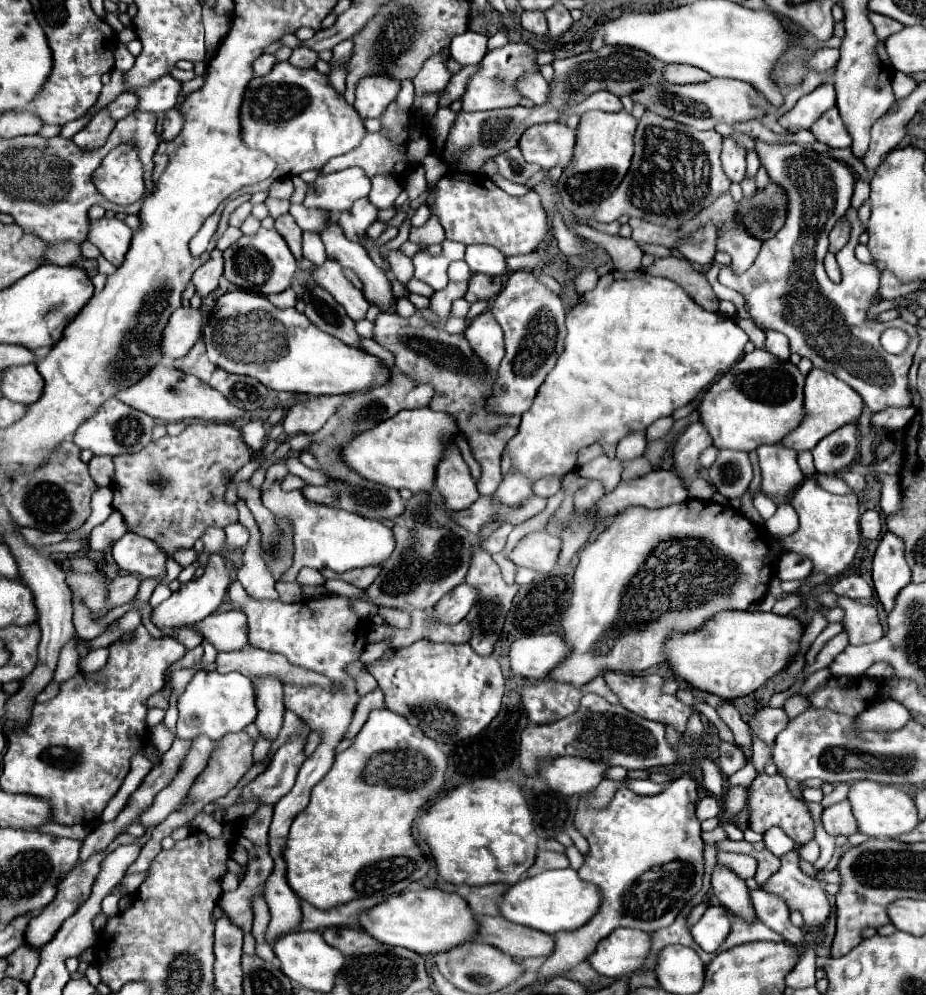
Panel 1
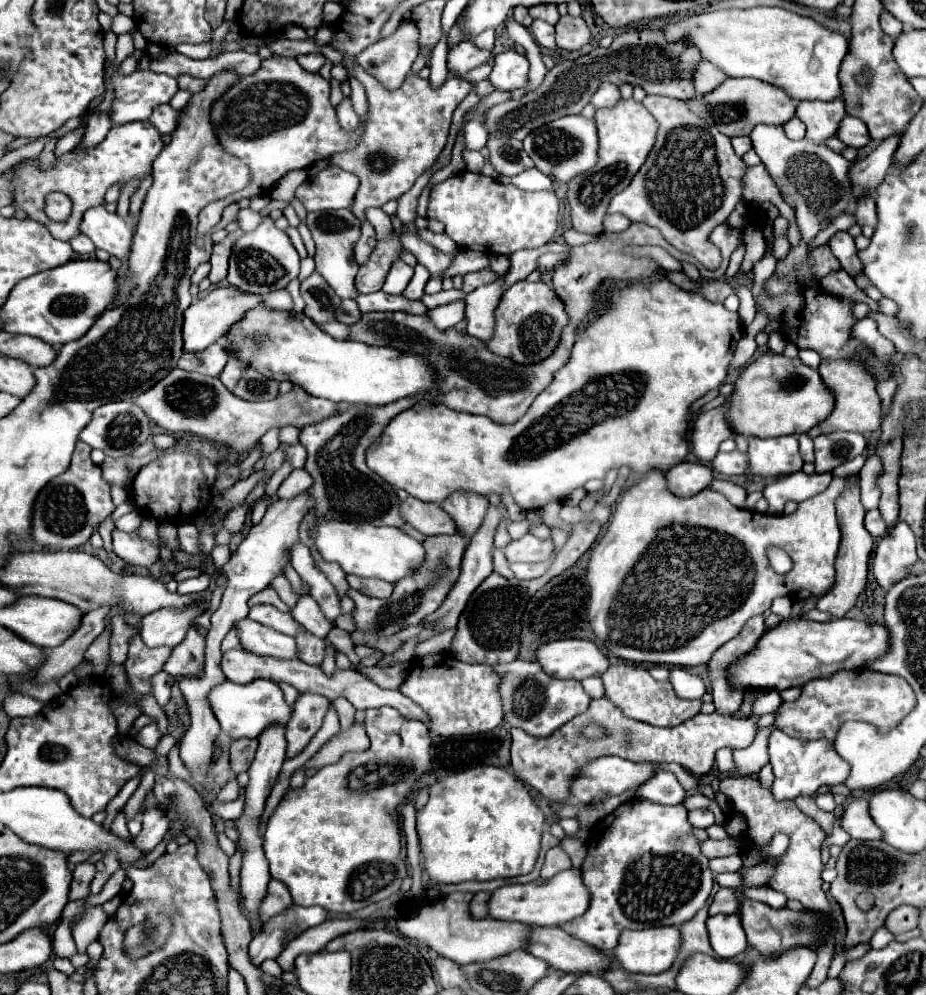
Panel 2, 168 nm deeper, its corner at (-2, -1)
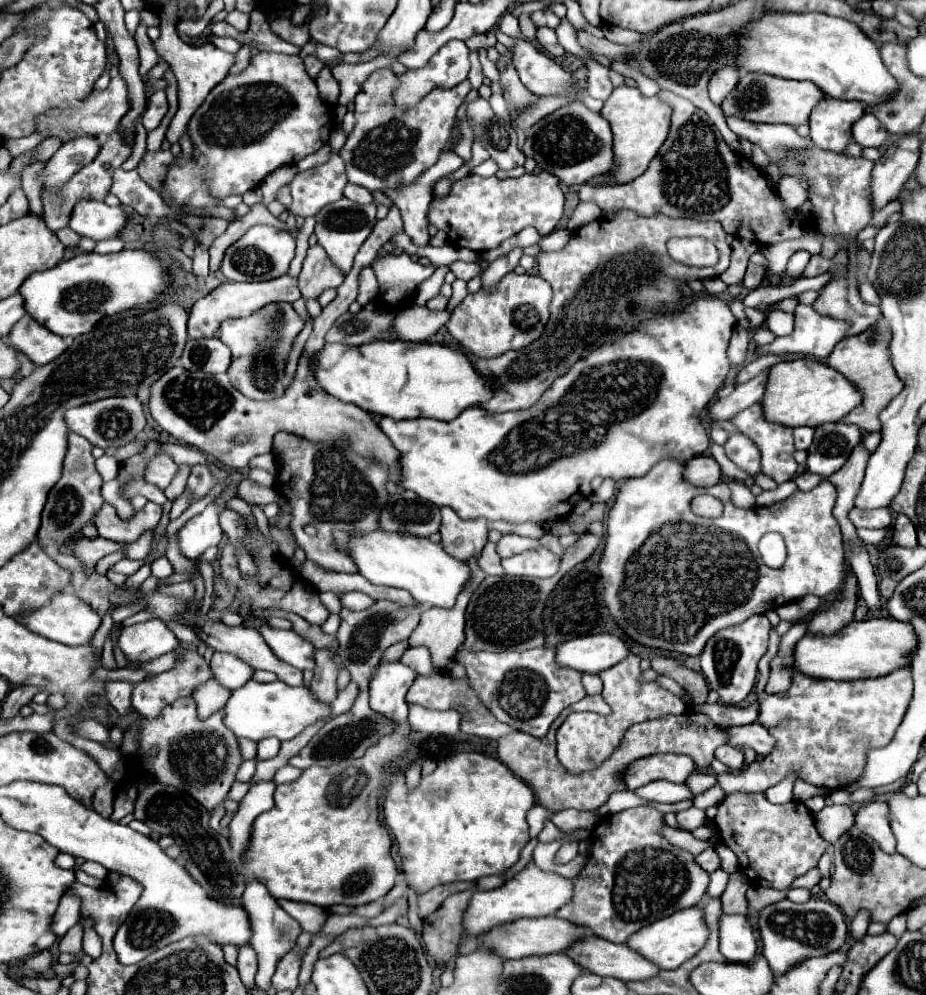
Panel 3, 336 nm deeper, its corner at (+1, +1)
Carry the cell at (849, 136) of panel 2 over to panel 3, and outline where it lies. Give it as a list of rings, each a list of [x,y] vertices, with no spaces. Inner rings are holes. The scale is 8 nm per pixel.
[[[863,114],[859,118],[857,124],[853,124],[853,140],[857,144],[865,146],[873,146],[873,148],[881,148],[887,140],[889,140],[889,132],[881,126],[881,122],[877,122],[875,114]]]

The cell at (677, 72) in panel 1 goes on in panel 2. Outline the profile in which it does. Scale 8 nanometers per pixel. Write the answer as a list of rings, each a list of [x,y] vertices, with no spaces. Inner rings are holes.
[[[700,62],[696,66],[696,72],[694,72],[694,88],[696,92],[700,94],[708,94],[712,92],[716,86],[720,86],[728,76],[724,72],[720,72],[716,66],[712,66],[710,62]]]

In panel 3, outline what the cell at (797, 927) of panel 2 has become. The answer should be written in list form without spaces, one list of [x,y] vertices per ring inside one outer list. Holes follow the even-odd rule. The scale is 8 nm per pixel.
[[[785,898],[777,904],[767,906],[759,914],[759,930],[763,940],[763,956],[767,958],[775,976],[789,972],[803,960],[825,956],[839,950],[849,938],[845,914],[841,912],[841,908],[821,898],[811,898],[805,904],[795,904]]]

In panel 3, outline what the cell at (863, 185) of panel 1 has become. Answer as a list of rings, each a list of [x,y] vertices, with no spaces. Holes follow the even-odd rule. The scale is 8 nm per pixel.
[[[799,250],[799,252],[795,252],[793,256],[791,256],[791,260],[789,260],[789,264],[787,264],[787,276],[789,278],[801,278],[803,274],[803,270],[805,270],[805,266],[809,264],[809,258],[811,258],[811,254],[809,252],[805,252],[805,250]]]

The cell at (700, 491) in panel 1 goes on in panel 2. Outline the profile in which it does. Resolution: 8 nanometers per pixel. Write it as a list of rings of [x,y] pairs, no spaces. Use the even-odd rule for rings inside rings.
[[[716,478],[716,480],[710,484],[710,490],[724,494],[734,506],[744,508],[744,502],[746,502],[746,490],[744,490],[742,486],[734,484],[734,482],[730,482],[730,480],[720,480],[720,478]]]

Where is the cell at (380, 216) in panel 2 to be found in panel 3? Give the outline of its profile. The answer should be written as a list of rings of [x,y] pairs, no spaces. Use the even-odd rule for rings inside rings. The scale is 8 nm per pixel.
[[[351,182],[345,186],[343,196],[347,196],[349,200],[353,200],[357,204],[369,204],[369,202],[373,202],[373,196],[371,196],[369,190],[365,190],[363,186],[353,186]]]

